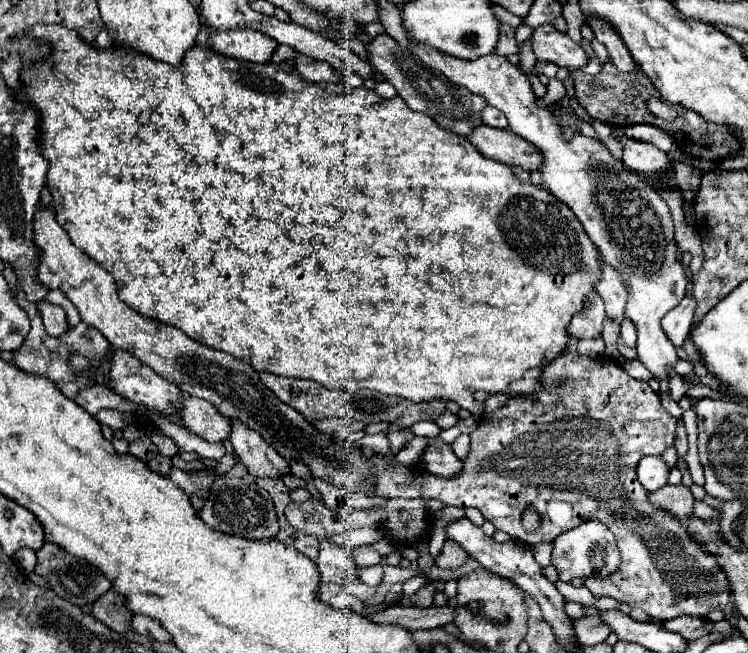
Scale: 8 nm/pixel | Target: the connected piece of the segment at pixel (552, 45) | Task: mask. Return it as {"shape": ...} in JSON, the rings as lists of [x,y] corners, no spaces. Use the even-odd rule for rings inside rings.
{"shape":[[[552,24],[543,25],[539,31],[541,35],[531,36],[533,51],[539,61],[549,61],[565,69],[585,67],[589,63],[589,57],[583,47],[575,43],[567,33],[557,31]]]}

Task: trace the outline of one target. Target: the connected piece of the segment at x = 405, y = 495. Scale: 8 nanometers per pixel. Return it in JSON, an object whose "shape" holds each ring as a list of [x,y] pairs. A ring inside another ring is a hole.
{"shape":[[[577,351],[563,353],[561,357],[553,359],[543,369],[541,383],[543,383],[543,389],[539,393],[533,393],[531,397],[529,395],[509,397],[503,407],[499,407],[493,413],[481,417],[477,431],[471,433],[471,451],[469,451],[467,461],[463,463],[463,471],[465,471],[463,477],[453,477],[453,479],[431,477],[431,473],[421,473],[421,471],[415,471],[415,469],[405,467],[405,465],[391,467],[385,457],[377,457],[377,455],[371,457],[371,461],[375,461],[375,465],[379,465],[379,469],[375,469],[373,475],[369,475],[369,479],[373,479],[377,483],[377,495],[379,497],[385,497],[385,499],[415,499],[415,497],[421,497],[421,499],[439,499],[443,505],[475,507],[475,509],[479,509],[483,513],[485,521],[491,521],[495,525],[495,529],[501,529],[507,535],[511,535],[511,539],[523,541],[527,545],[551,543],[557,535],[561,535],[561,533],[577,527],[583,521],[601,521],[601,523],[605,523],[613,531],[613,535],[617,539],[617,547],[621,551],[621,571],[615,573],[615,575],[611,575],[611,577],[607,577],[607,579],[595,579],[595,577],[587,579],[585,581],[585,587],[595,597],[613,597],[613,599],[617,599],[621,603],[627,603],[629,607],[643,609],[653,619],[667,619],[667,617],[679,617],[679,615],[705,617],[705,613],[709,613],[711,609],[725,609],[725,605],[731,601],[731,591],[729,591],[729,585],[727,585],[727,577],[723,577],[723,571],[715,565],[715,557],[707,557],[707,553],[703,553],[699,549],[699,545],[695,545],[687,537],[687,533],[683,533],[683,527],[679,525],[679,521],[671,521],[671,517],[663,517],[663,513],[655,513],[655,509],[651,509],[651,505],[647,505],[647,491],[637,481],[635,469],[639,460],[649,455],[661,456],[663,451],[665,451],[665,447],[673,445],[673,441],[675,441],[675,423],[677,421],[675,421],[675,417],[671,413],[667,413],[663,409],[663,405],[659,401],[659,395],[645,381],[637,381],[637,379],[629,377],[627,371],[621,365],[617,365],[615,361],[611,361],[607,357],[605,357],[605,361],[601,361],[601,359],[589,359],[589,357],[579,355]],[[529,507],[533,507],[535,513],[539,513],[539,517],[541,517],[541,525],[535,531],[527,531],[521,525],[521,517],[523,517],[523,513]]]}

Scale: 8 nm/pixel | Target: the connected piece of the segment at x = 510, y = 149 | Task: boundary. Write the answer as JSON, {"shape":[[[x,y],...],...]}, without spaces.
{"shape":[[[483,125],[471,133],[469,141],[479,149],[479,153],[505,165],[519,165],[525,171],[539,171],[543,165],[541,151],[507,129],[491,129]]]}

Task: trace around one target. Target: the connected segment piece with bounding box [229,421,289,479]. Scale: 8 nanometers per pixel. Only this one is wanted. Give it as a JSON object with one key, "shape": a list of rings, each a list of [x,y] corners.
{"shape":[[[241,421],[231,423],[233,429],[229,441],[233,445],[233,451],[239,455],[241,463],[247,467],[251,475],[281,479],[289,473],[289,463],[283,457],[279,457],[279,453],[275,453],[275,449],[271,449],[271,445],[263,441],[263,437],[247,429],[247,425],[243,425]]]}

